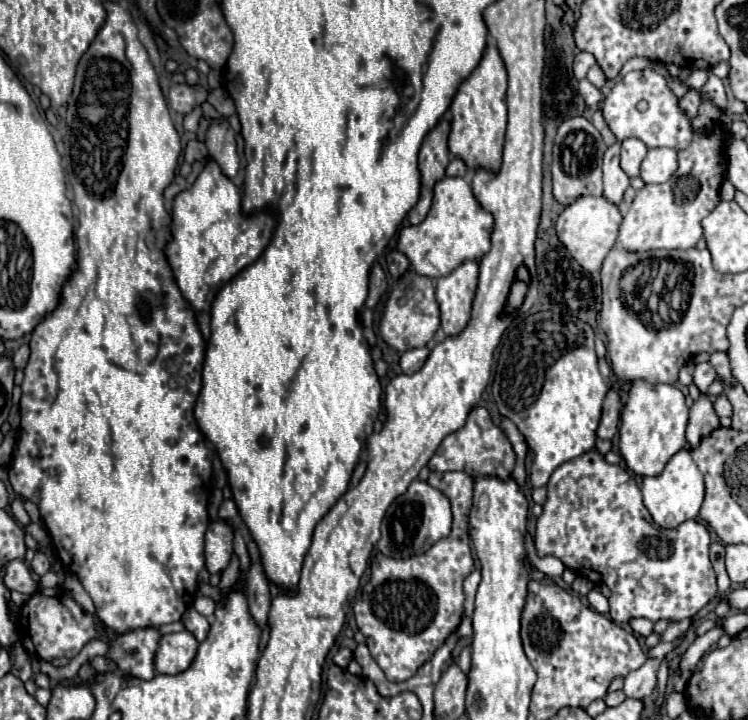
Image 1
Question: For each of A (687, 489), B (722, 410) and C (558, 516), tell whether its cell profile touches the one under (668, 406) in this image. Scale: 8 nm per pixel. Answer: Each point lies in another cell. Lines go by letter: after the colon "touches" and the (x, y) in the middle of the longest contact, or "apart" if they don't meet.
A: touches (665, 464)
B: apart
C: touches (629, 472)

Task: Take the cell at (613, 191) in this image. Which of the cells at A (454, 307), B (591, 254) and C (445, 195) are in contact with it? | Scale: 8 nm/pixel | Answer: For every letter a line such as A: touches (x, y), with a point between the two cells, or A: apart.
A: apart
B: touches (611, 200)
C: apart

